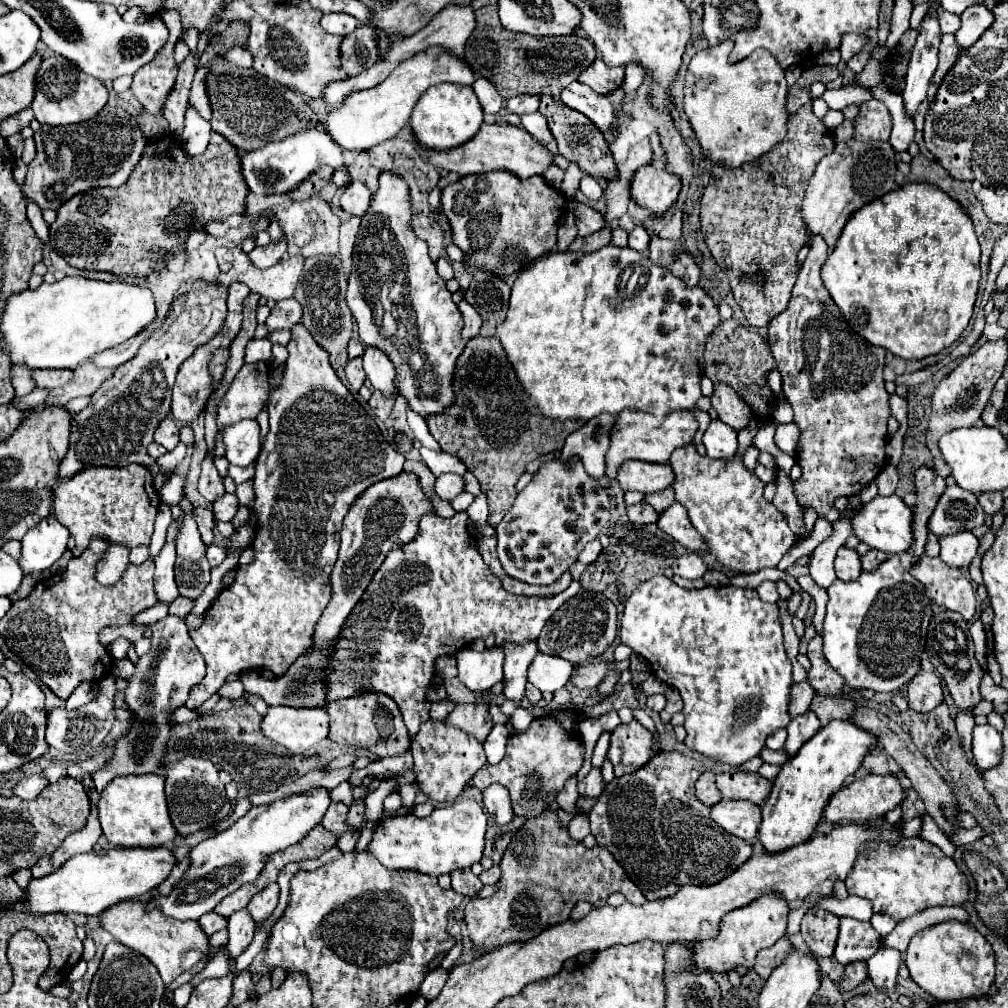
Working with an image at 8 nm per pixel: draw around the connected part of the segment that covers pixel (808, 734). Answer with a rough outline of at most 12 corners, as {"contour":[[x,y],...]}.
{"contour":[[814,712],[794,718],[786,726],[782,750],[796,756],[818,730]]}

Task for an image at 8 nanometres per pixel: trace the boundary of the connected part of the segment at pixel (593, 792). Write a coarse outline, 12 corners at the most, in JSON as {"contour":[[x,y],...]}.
{"contour":[[592,768],[582,782],[578,794],[598,798],[604,780],[598,768]]}

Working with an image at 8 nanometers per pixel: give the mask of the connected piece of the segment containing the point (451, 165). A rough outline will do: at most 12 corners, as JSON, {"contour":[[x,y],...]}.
{"contour":[[482,124],[464,146],[424,150],[462,176],[544,176],[550,150],[512,124]]}

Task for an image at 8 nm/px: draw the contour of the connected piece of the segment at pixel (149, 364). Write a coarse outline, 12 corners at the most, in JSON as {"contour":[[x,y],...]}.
{"contour":[[196,280],[74,416],[60,478],[154,462],[174,376],[226,320]]}

